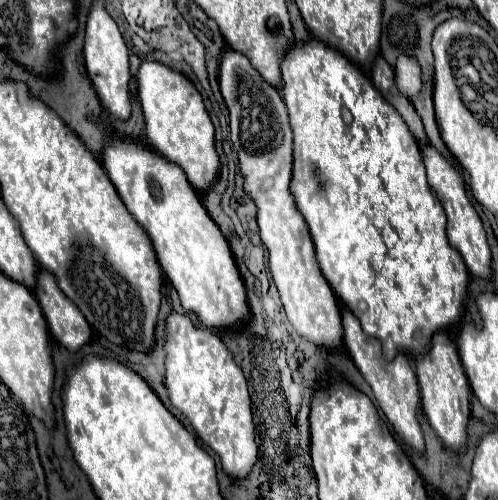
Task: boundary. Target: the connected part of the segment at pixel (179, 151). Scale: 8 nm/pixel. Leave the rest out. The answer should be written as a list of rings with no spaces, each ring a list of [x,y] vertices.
[[[146,60],[138,70],[138,96],[146,120],[146,136],[152,146],[174,164],[180,164],[196,190],[208,190],[220,170],[220,156],[214,148],[214,126],[196,86],[180,72]]]

